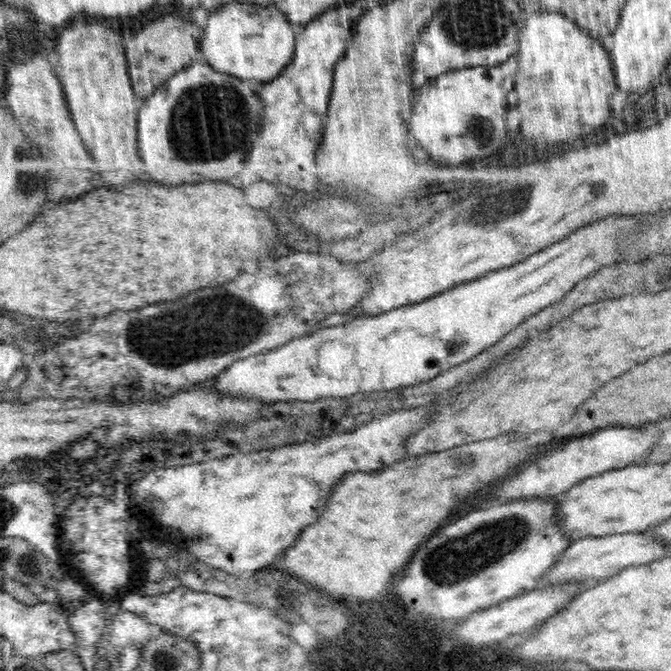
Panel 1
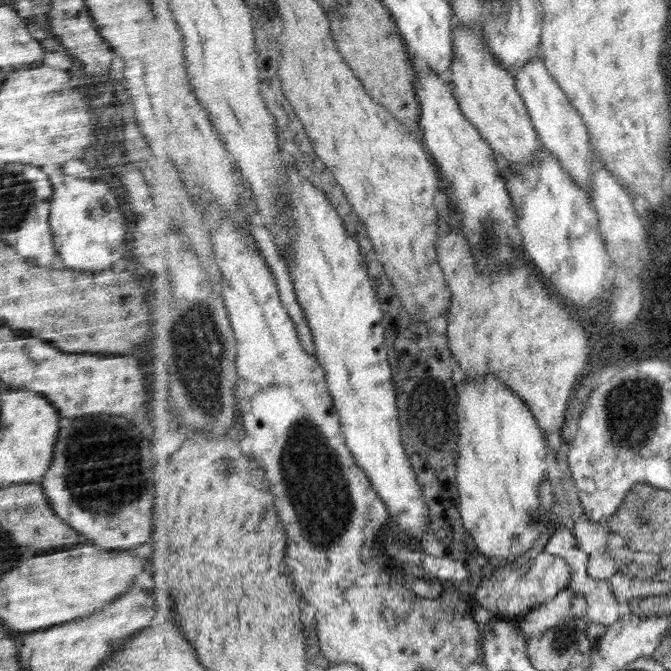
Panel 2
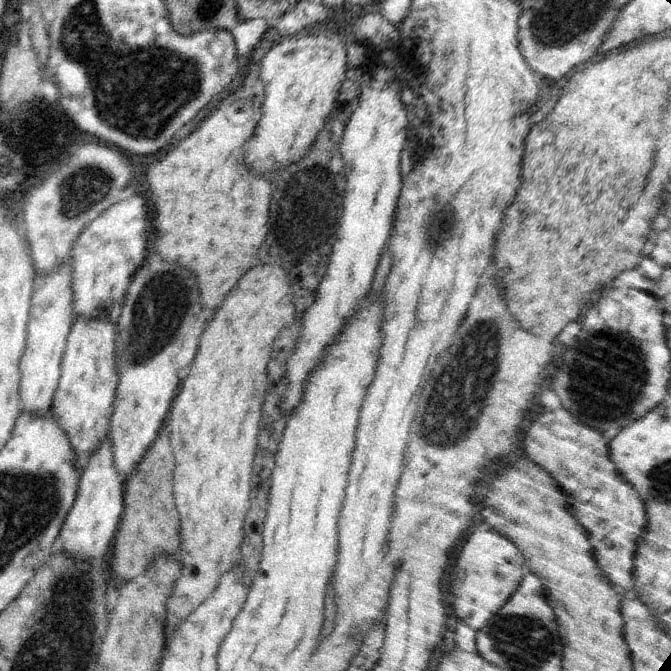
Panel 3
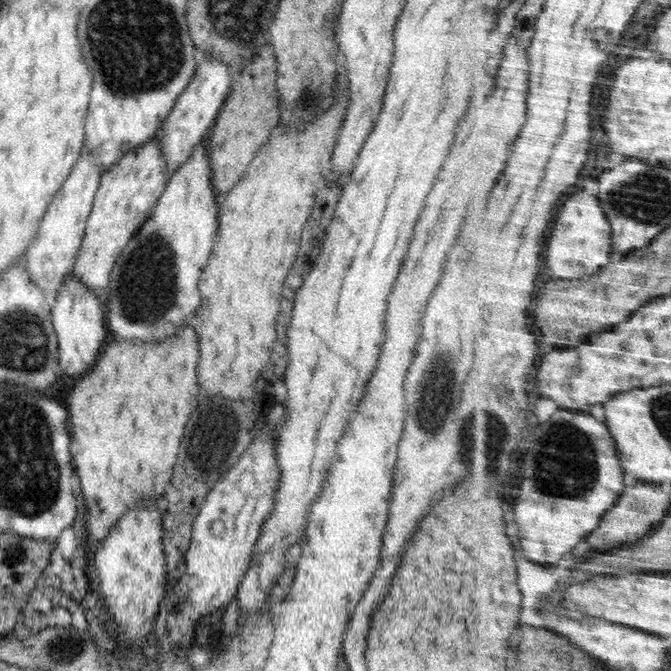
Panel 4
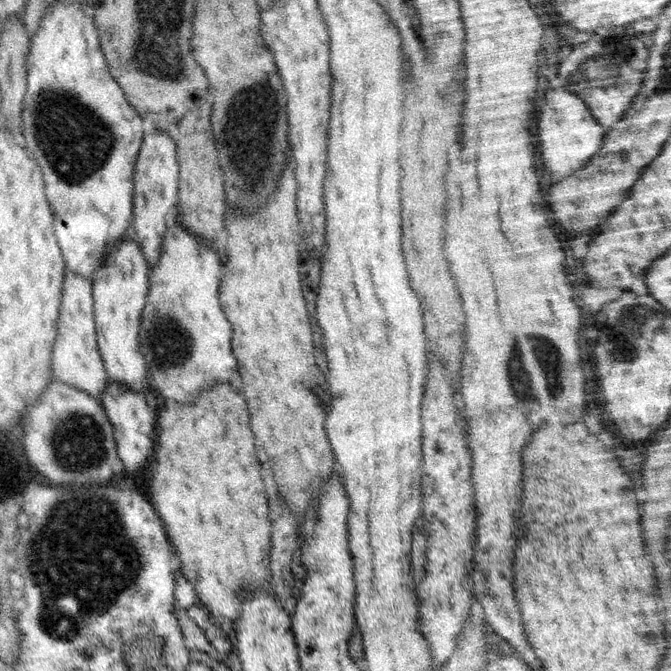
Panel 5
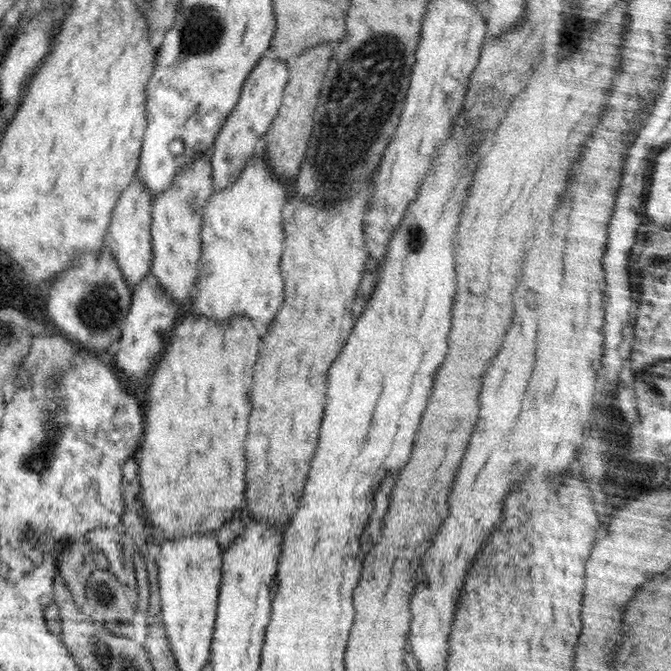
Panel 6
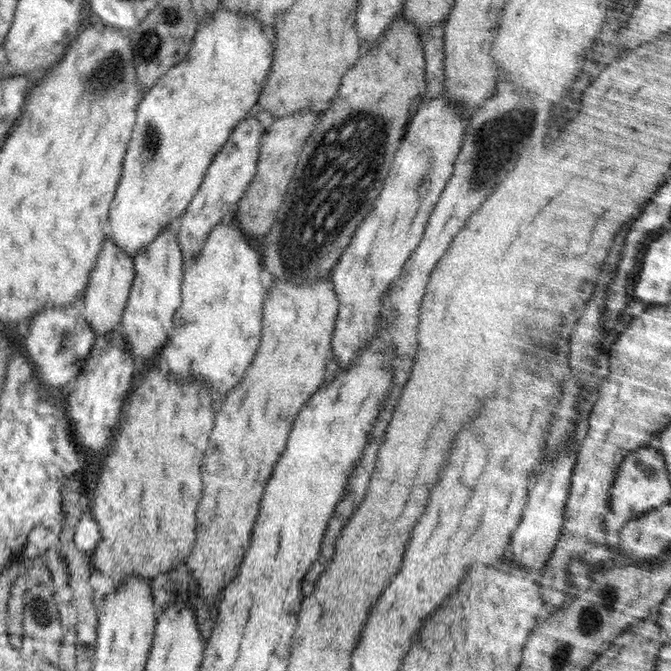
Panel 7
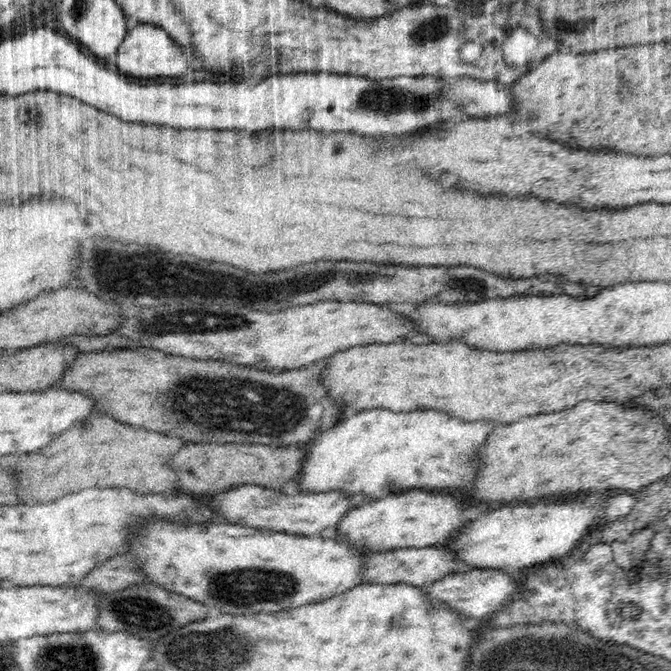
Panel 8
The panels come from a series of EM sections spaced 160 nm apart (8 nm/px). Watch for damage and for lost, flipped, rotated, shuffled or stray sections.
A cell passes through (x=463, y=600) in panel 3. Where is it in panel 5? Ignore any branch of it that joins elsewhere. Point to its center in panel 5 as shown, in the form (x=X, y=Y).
(x=572, y=137)

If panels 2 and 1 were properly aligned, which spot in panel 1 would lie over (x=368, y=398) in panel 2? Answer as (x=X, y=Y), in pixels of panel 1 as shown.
(x=282, y=377)

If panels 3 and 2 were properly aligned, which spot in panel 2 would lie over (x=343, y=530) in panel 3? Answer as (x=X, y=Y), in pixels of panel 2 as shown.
(x=215, y=182)

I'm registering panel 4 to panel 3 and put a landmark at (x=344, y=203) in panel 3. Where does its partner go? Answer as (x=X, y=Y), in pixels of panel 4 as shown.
(x=238, y=462)

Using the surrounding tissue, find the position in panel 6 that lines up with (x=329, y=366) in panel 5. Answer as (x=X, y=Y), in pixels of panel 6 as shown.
(x=351, y=315)

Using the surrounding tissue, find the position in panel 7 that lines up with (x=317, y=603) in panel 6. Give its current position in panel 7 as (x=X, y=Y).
(x=248, y=642)

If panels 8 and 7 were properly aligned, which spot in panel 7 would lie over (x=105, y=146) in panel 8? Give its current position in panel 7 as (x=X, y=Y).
(x=609, y=193)

